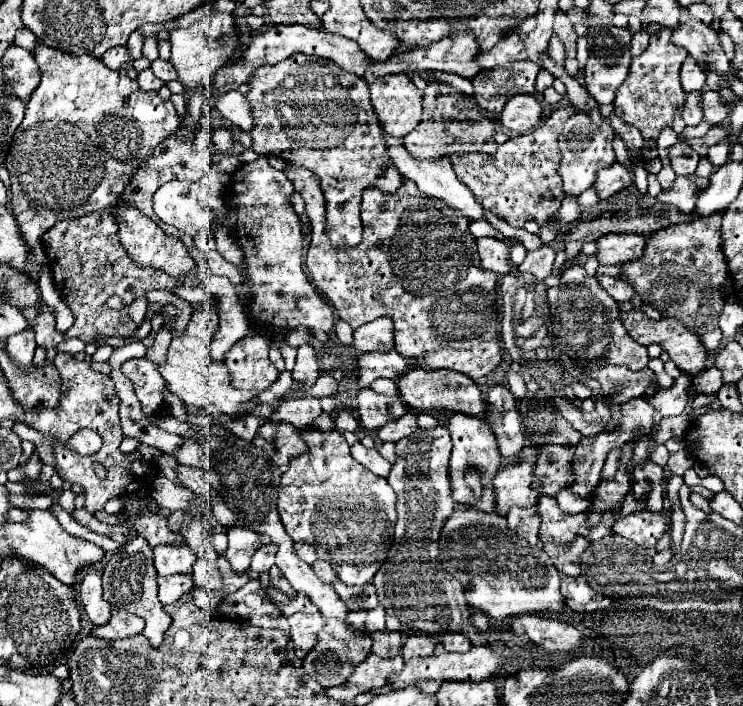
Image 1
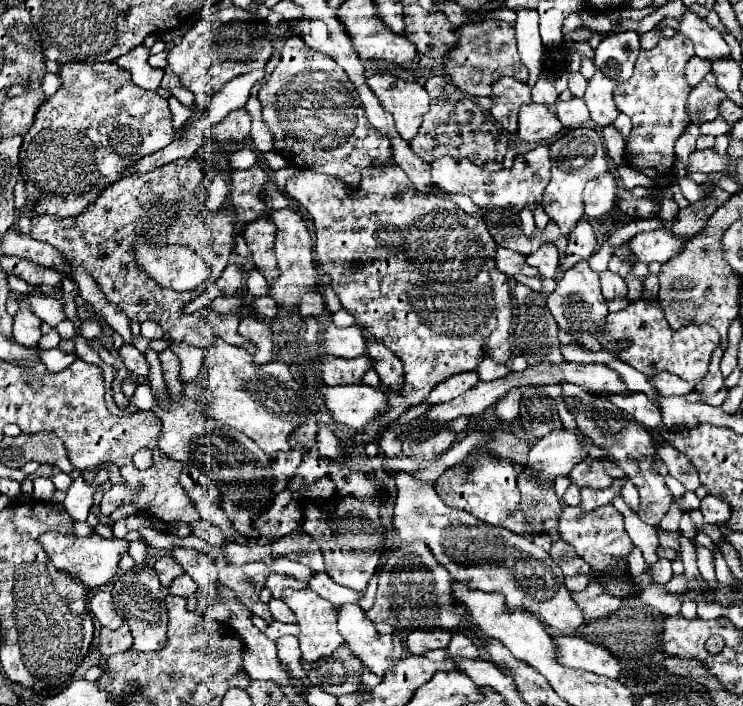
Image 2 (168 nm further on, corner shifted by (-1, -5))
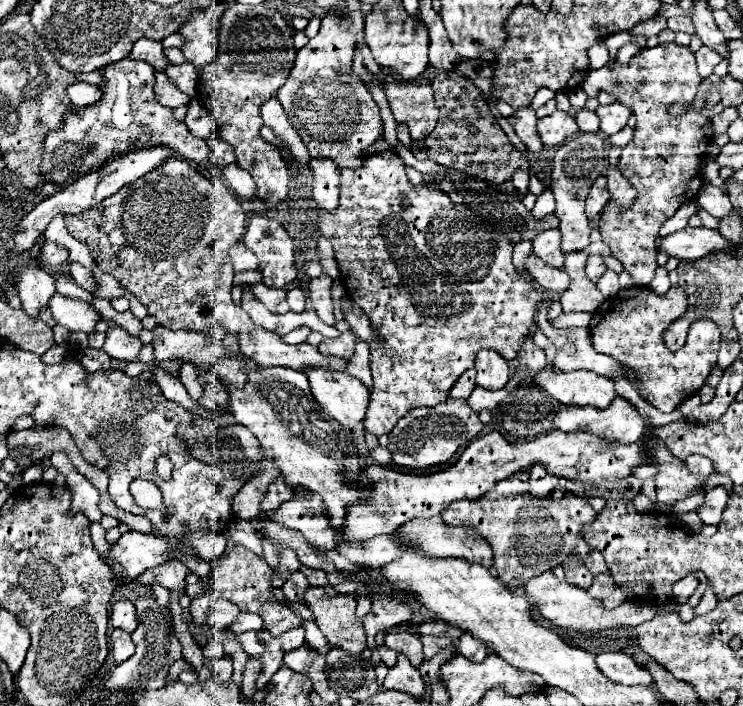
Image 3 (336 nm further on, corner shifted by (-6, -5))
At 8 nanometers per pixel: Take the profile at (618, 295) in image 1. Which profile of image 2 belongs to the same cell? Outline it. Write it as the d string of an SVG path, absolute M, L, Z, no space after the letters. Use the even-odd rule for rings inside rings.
M603 271L599 277L601 277L601 289L603 289L605 299L627 297L627 283L619 275L611 271Z

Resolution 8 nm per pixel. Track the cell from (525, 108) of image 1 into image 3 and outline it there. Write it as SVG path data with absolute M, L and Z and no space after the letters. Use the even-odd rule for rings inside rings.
M554 111L552 115L538 119L538 133L542 137L542 143L546 147L558 147L562 145L568 137L576 135L580 129L574 121L572 115L564 111Z

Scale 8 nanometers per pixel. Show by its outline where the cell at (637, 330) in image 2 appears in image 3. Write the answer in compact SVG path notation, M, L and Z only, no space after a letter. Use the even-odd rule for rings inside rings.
M680 285L670 287L664 295L654 293L650 287L628 287L628 289L618 291L614 297L606 299L592 313L590 327L588 327L594 349L598 353L606 353L610 357L616 357L616 361L620 363L620 369L632 369L632 373L636 373L636 377L640 377L640 389L638 389L640 397L644 401L648 401L650 405L654 405L656 409L660 409L662 413L674 411L676 405L680 405L680 401L684 401L684 397L690 397L692 393L698 393L702 389L702 385L706 383L706 377L710 375L710 371L716 367L716 361L718 361L720 327L710 319L694 321L694 325L690 327L692 331L688 331L688 339L686 339L686 345L682 349L670 351L664 345L662 333L666 331L666 327L672 321L676 321L686 311L688 311L688 293Z

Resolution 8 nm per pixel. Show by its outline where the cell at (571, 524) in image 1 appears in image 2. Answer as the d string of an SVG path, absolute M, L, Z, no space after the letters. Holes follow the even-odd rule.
M613 505L599 507L591 513L581 513L581 507L563 507L557 529L561 539L573 545L577 555L583 557L593 571L607 568L615 559L628 566L627 555L631 553L633 543L623 527L623 515Z

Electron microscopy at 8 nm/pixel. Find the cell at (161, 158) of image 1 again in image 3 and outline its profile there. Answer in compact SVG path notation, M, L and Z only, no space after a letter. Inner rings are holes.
M170 157L168 161L164 161L164 165L156 167L152 173L146 173L132 185L126 185L86 213L66 215L66 227L74 239L90 249L98 269L112 275L124 285L126 291L136 295L140 303L146 305L148 313L158 319L158 325L164 325L172 331L208 331L212 323L220 323L226 327L226 333L236 333L240 337L240 353L262 367L284 365L296 371L304 371L306 367L326 367L330 371L346 369L344 359L324 357L316 347L308 343L284 343L276 333L268 333L266 329L254 325L248 313L232 303L230 293L234 287L234 269L228 249L242 239L246 231L246 213L242 211L242 205L238 203L232 189L224 187L220 179L212 181L204 177L186 159Z

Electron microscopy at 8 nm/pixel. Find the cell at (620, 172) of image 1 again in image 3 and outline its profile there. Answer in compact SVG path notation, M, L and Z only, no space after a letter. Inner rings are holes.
M600 175L594 185L590 187L590 193L588 193L588 199L586 199L586 215L588 219L594 219L602 213L604 205L608 203L610 199L610 193L608 193L608 187L606 187L606 177Z

